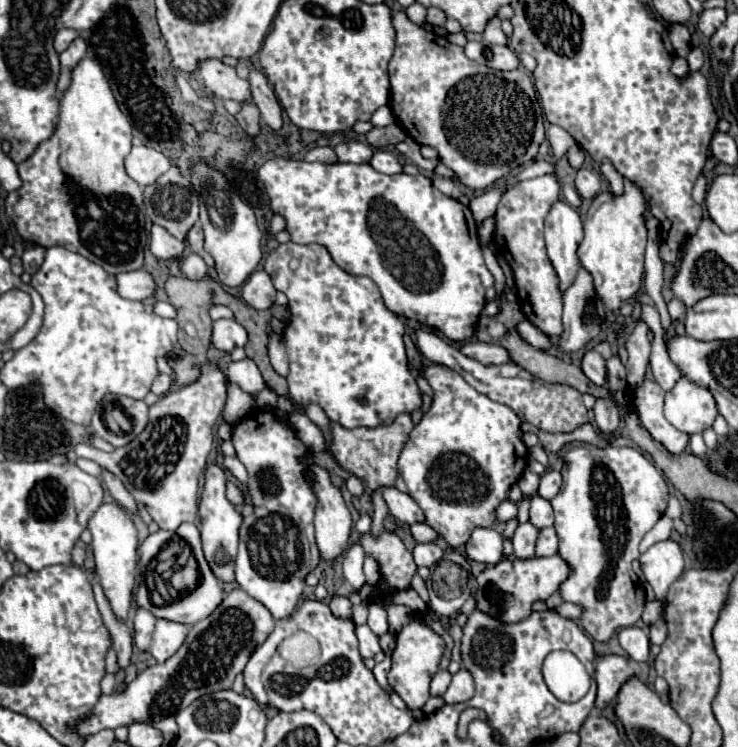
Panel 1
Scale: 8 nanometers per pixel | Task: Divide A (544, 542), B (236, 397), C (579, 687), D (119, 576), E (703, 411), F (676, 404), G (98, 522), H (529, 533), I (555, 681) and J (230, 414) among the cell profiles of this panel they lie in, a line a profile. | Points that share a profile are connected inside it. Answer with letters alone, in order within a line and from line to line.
A
B J
C I
D G
E F
H

